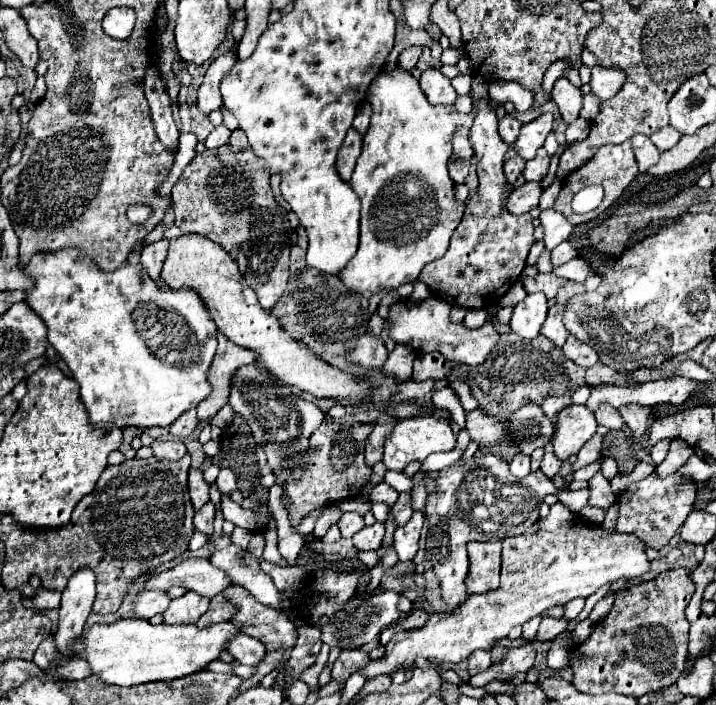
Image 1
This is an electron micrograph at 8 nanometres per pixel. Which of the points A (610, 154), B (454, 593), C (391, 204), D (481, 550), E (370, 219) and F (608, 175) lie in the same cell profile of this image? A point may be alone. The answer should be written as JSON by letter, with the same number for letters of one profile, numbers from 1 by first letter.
{"A":1,"B":2,"C":3,"D":4,"E":3,"F":1}

